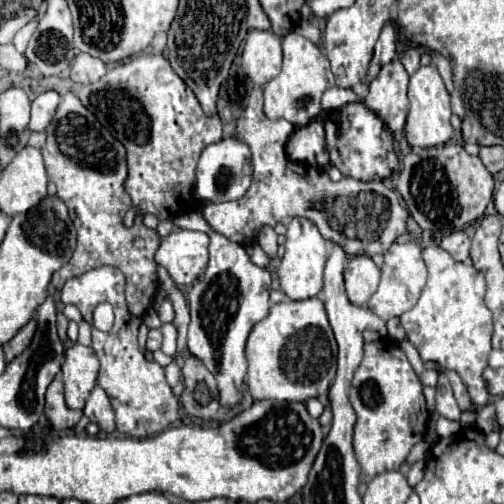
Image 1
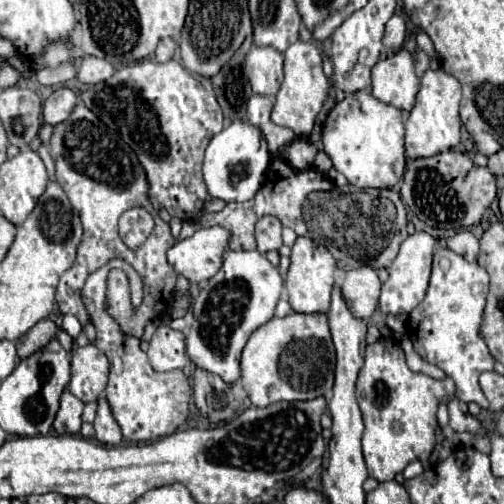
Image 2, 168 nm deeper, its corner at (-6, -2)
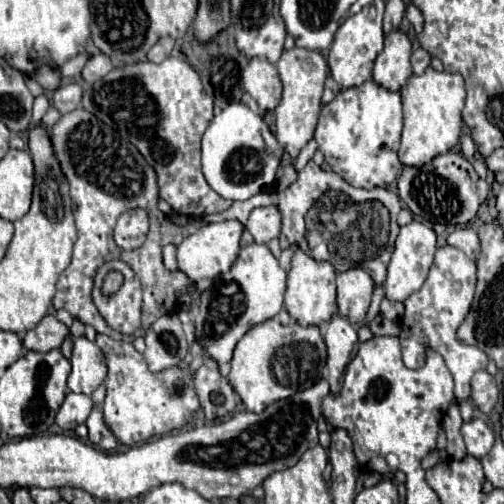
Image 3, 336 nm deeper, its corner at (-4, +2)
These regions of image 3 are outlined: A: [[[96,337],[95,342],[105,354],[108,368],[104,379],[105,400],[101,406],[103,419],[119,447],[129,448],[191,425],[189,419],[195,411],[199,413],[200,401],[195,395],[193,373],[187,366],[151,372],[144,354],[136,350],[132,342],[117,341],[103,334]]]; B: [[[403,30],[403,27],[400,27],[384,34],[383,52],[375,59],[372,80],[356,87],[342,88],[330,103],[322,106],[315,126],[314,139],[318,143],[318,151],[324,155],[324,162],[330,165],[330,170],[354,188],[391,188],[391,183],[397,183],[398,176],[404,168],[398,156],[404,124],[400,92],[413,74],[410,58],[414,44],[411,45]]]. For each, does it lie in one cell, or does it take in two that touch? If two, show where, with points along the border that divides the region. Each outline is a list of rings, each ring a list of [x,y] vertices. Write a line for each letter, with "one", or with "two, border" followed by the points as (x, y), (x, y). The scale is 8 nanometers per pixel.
A: one
B: two, border (372, 80), (386, 89), (399, 92)

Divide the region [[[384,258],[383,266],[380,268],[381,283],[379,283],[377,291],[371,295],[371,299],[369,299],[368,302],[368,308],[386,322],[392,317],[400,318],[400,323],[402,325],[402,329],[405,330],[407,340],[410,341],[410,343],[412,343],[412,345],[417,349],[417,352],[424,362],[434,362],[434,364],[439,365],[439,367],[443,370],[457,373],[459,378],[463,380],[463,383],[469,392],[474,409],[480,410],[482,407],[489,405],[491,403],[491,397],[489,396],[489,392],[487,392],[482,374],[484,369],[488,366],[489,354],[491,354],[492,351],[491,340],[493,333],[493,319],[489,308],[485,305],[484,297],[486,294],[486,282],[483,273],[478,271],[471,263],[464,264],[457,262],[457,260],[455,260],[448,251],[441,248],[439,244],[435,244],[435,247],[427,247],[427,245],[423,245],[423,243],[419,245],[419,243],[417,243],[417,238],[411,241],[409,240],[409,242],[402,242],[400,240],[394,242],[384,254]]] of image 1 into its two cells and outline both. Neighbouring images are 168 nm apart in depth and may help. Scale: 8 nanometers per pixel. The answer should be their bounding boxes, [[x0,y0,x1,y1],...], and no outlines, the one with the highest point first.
[[368,238,428,322],[401,244,493,410]]

